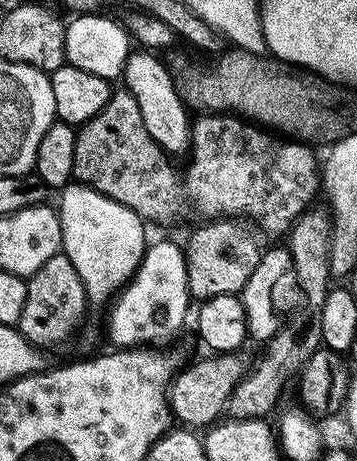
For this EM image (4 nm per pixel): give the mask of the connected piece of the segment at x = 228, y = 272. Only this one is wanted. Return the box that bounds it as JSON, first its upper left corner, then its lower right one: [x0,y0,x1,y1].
[184,220,264,303]

